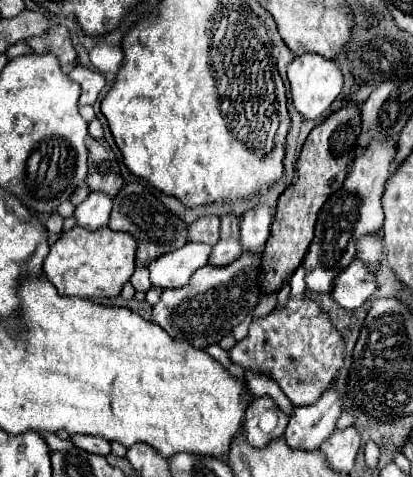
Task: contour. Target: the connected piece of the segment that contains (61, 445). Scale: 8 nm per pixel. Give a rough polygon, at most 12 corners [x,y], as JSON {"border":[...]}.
{"border":[[55,433],[44,439],[50,451],[67,451],[74,447],[69,439],[61,440]]}

